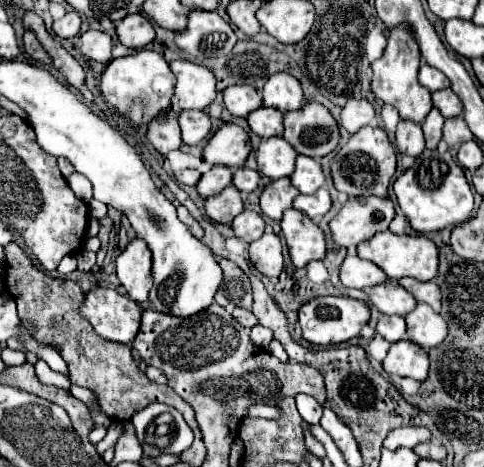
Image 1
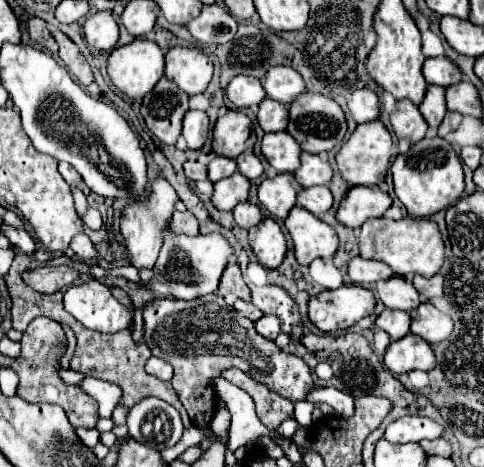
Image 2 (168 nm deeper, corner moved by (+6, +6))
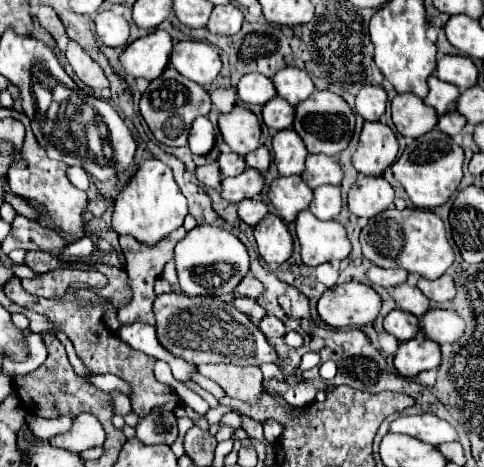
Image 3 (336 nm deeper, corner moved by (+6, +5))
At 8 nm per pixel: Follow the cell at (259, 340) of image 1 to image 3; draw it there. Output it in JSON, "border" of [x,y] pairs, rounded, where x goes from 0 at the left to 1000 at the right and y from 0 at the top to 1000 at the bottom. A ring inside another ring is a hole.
{"border":[[[556,672],[535,690],[535,702],[552,724],[572,724],[572,719],[589,719],[593,715],[589,694],[572,677],[556,677]]]}

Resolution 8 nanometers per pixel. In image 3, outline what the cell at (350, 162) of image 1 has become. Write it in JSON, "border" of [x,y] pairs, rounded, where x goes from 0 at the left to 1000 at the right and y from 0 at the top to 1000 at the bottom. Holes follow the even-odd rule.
{"border":[[[754,261],[725,351],[750,377],[791,377],[795,360],[816,347],[820,321],[820,296],[800,266]]]}

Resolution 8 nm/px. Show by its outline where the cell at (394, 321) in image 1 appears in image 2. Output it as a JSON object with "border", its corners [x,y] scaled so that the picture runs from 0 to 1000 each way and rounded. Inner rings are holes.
{"border":[[[795,662],[783,679],[779,679],[779,696],[787,704],[795,704],[812,730],[837,722],[845,713],[845,696],[849,696],[849,679],[841,666],[808,666]]]}

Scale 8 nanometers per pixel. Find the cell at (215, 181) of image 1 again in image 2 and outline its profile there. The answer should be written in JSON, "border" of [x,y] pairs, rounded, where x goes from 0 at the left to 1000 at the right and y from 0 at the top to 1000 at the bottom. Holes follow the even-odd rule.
{"border":[[[448,332],[436,349],[432,349],[432,383],[440,392],[448,392],[452,383],[461,379],[473,379],[490,366],[490,345],[486,340],[473,340],[473,336],[461,336],[461,332]]]}

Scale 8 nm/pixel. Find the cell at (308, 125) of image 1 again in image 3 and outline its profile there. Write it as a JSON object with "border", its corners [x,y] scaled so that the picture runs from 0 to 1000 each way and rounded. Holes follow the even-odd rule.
{"border":[[[651,193],[634,214],[626,214],[622,223],[610,227],[610,261],[605,261],[605,278],[622,291],[622,300],[630,304],[630,317],[638,325],[663,325],[663,330],[680,330],[680,334],[696,334],[700,325],[709,325],[729,291],[729,274],[733,274],[733,248],[725,240],[725,231],[717,227],[717,218],[680,197],[680,193]]]}

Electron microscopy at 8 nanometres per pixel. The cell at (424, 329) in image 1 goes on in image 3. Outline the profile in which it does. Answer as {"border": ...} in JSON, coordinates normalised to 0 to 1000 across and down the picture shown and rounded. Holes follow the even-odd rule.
{"border":[[[890,660],[882,672],[866,681],[866,707],[878,724],[903,737],[919,737],[919,732],[940,732],[957,715],[961,690],[952,677],[944,677],[932,664]]]}

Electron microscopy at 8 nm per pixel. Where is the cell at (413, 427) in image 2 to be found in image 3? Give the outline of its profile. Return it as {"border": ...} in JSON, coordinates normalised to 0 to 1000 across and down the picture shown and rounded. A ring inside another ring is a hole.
{"border":[[[862,887],[862,891],[824,891],[820,899],[808,904],[804,912],[804,925],[812,929],[841,929],[841,934],[853,934],[870,946],[882,946],[882,951],[915,951],[915,946],[936,946],[944,942],[944,925],[940,916],[903,895],[899,887]]]}

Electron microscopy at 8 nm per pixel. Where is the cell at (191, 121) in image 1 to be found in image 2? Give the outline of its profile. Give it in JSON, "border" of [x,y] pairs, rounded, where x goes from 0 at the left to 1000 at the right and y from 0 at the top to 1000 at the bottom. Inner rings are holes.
{"border":[[[390,238],[378,259],[378,293],[390,319],[415,319],[432,285],[432,251],[424,238]]]}

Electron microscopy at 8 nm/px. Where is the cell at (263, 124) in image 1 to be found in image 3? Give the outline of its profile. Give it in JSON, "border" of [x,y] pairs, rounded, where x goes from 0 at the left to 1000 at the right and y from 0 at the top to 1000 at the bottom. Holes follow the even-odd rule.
{"border":[[[568,206],[564,214],[556,214],[543,227],[543,261],[560,278],[601,274],[605,253],[610,253],[610,231],[597,218],[589,218],[585,210],[576,210],[576,206]]]}

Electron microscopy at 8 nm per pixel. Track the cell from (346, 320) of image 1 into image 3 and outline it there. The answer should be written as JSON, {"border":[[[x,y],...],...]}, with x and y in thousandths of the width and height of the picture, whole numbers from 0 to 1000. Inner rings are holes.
{"border":[[[717,604],[671,621],[655,651],[667,690],[688,702],[746,702],[767,694],[779,681],[783,660],[783,630],[746,604]]]}

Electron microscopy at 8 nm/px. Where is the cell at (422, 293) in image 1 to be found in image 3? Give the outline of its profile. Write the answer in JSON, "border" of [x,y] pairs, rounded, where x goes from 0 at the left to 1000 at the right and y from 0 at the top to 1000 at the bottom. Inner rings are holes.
{"border":[[[915,587],[911,595],[903,600],[878,600],[878,595],[866,595],[862,604],[866,621],[895,647],[928,647],[940,638],[940,612],[936,612],[936,595],[928,587]]]}

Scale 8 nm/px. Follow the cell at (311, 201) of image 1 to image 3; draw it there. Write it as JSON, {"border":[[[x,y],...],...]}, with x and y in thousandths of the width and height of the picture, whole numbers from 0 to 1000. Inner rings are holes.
{"border":[[[659,398],[647,407],[638,450],[663,471],[688,471],[705,454],[705,411],[696,398]]]}

